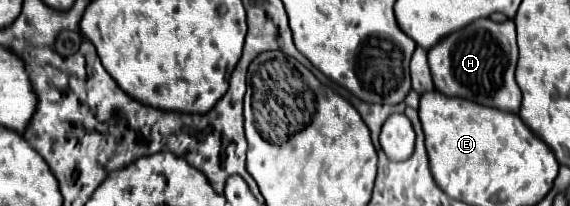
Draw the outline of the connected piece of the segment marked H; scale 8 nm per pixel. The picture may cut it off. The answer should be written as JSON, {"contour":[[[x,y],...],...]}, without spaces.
{"contour":[[[478,19],[464,29],[450,33],[442,41],[438,41],[434,49],[428,51],[428,63],[438,91],[450,97],[464,97],[480,105],[496,107],[510,113],[518,113],[522,103],[522,93],[514,79],[516,61],[518,47],[512,19],[506,19],[504,23]]]}

